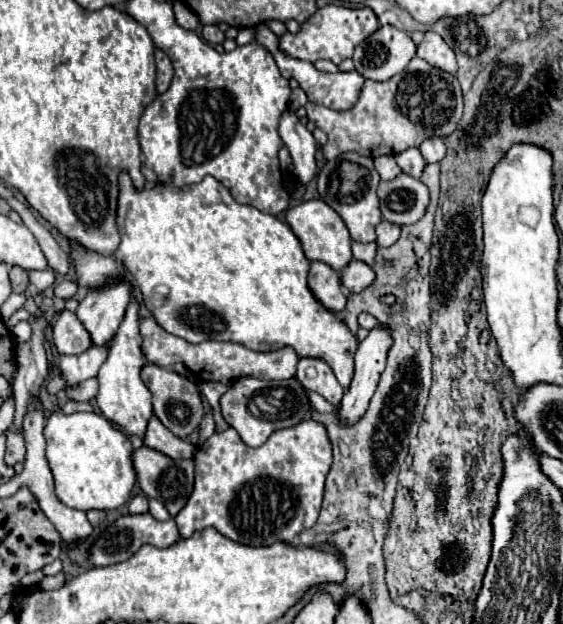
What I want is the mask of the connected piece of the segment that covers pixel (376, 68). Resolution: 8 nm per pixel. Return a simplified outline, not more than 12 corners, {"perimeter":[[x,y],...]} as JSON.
{"perimeter":[[385,24],[355,48],[355,70],[383,82],[417,46]]}

